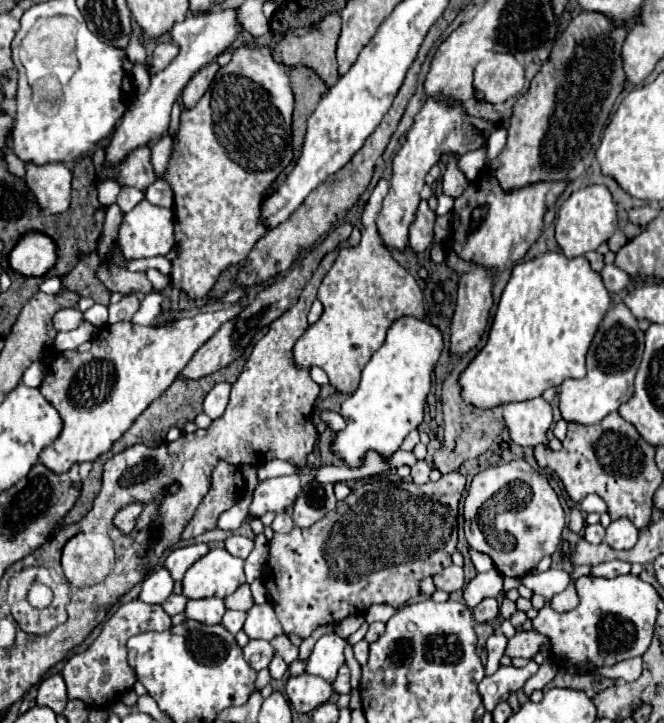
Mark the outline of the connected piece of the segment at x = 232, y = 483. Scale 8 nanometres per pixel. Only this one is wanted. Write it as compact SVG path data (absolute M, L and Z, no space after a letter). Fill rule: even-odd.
M218 462L212 470L210 478L210 490L202 498L194 518L188 522L188 526L182 532L182 538L190 540L194 536L200 536L208 530L216 528L216 520L222 512L232 508L244 492L244 484L240 480L240 470L234 468L232 464Z

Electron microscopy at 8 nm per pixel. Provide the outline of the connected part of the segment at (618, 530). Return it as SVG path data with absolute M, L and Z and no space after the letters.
M620 518L614 520L606 528L606 544L612 546L614 550L630 550L638 540L638 528L628 520Z

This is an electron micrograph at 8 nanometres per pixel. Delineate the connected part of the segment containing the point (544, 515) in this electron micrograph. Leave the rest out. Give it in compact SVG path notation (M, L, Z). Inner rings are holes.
M510 460L500 466L490 466L482 472L478 472L472 478L472 484L466 494L464 502L464 526L466 526L466 540L468 546L474 548L476 552L482 552L492 558L496 570L502 576L512 576L512 578L524 578L530 574L536 564L548 554L552 556L554 550L558 548L562 540L562 530L566 526L564 510L560 506L560 500L552 486L548 484L546 476L538 474L526 460Z

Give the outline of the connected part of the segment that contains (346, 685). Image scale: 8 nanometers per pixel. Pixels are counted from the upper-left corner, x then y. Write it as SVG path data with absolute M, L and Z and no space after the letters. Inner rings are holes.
M346 664L338 670L338 676L334 680L334 690L338 694L348 694L350 692L350 670L348 670Z

